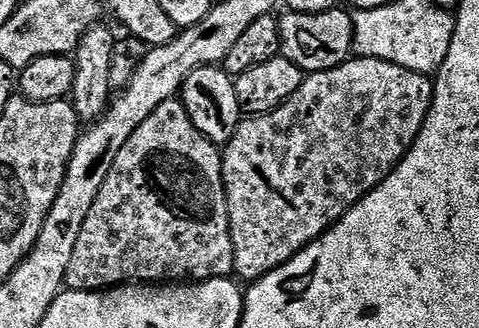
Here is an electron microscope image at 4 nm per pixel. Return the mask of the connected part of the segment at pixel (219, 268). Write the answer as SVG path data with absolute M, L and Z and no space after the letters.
M178 98L169 99L157 106L156 111L136 129L112 162L112 168L109 169L108 176L101 185L101 193L97 193L97 201L93 201L93 209L89 209L89 217L85 217L85 225L81 225L81 234L77 237L77 245L73 248L73 258L69 260L69 269L65 273L66 290L106 291L109 287L122 287L124 283L170 285L180 281L221 279L230 276L234 269L235 254L231 240L227 194L223 184L223 157L220 148L207 140L197 129L197 125L193 125L185 105Z

